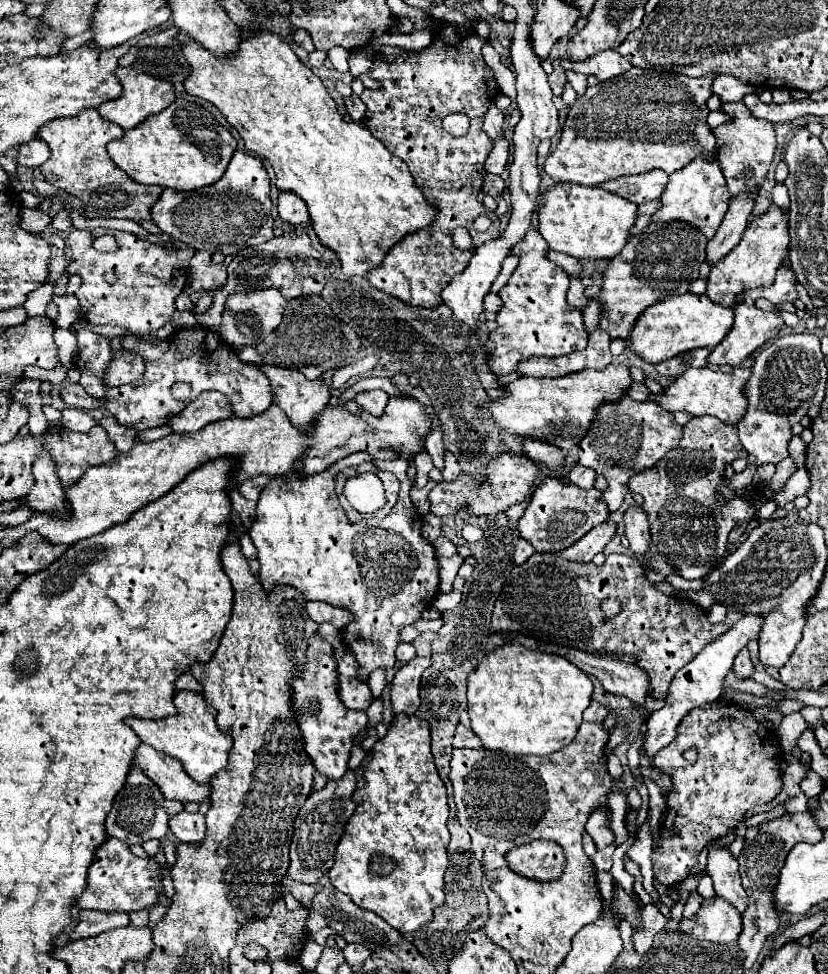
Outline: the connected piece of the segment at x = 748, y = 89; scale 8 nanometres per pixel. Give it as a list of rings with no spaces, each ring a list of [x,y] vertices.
[[[718,75],[712,83],[712,93],[716,93],[722,101],[728,101],[728,103],[737,102],[747,94],[758,95],[762,89],[764,88],[754,87],[730,75]]]

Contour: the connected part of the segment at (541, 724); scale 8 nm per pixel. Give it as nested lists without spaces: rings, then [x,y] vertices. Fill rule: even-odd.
[[[506,643],[498,649],[494,649],[492,653],[488,653],[482,659],[482,663],[478,665],[478,669],[474,673],[470,673],[470,677],[468,677],[468,715],[472,719],[472,731],[482,739],[482,745],[486,749],[494,749],[494,751],[498,749],[498,751],[506,751],[506,753],[512,753],[512,755],[540,755],[540,757],[546,757],[546,755],[552,755],[552,753],[556,753],[556,751],[560,751],[560,749],[564,749],[572,743],[572,739],[576,737],[578,727],[582,723],[582,713],[592,703],[592,693],[594,693],[594,685],[592,685],[590,677],[582,669],[572,665],[568,659],[564,659],[562,655],[532,651],[532,649],[526,649],[518,643]]]

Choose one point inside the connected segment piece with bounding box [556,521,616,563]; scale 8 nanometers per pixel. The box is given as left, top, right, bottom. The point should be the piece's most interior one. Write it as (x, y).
(593, 542)

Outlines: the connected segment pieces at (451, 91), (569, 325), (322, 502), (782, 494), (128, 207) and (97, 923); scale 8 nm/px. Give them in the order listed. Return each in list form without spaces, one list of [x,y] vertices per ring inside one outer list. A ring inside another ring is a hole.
[[[434,21],[434,25],[436,35],[426,49],[396,57],[376,55],[368,77],[380,81],[380,89],[366,87],[360,95],[366,105],[362,123],[386,145],[392,155],[400,157],[408,165],[426,201],[430,201],[430,205],[436,209],[436,217],[428,229],[402,237],[398,245],[386,253],[384,261],[366,273],[368,281],[376,289],[418,307],[440,305],[442,289],[468,265],[476,247],[496,239],[500,233],[500,221],[496,215],[488,231],[478,233],[472,227],[478,215],[490,213],[476,199],[486,175],[484,161],[492,151],[492,141],[482,131],[482,121],[490,103],[500,93],[494,71],[482,57],[482,47],[488,45],[490,39],[476,35],[464,25],[448,21]],[[446,31],[454,31],[454,35],[444,35]],[[450,113],[468,115],[470,129],[466,135],[454,137],[444,131],[442,119]],[[456,227],[466,227],[470,231],[474,241],[472,249],[462,251],[454,247],[452,231]]]
[[[528,229],[526,237],[518,245],[514,245],[514,255],[520,259],[520,263],[498,293],[504,305],[496,313],[498,329],[488,335],[488,339],[494,341],[494,351],[490,353],[488,365],[494,373],[500,375],[516,371],[516,363],[522,359],[534,355],[568,355],[584,349],[588,343],[582,309],[570,307],[566,301],[568,275],[562,267],[548,259],[548,245],[546,241],[542,241],[538,229]]]
[[[358,451],[358,453],[352,453],[352,455],[348,455],[348,457],[340,459],[340,461],[336,461],[336,463],[330,465],[326,471],[316,473],[316,475],[310,475],[310,477],[298,477],[298,475],[278,475],[278,477],[272,477],[272,479],[268,481],[268,485],[266,485],[266,487],[262,489],[262,493],[260,493],[258,507],[256,507],[256,519],[254,519],[252,527],[250,527],[250,537],[252,537],[252,543],[256,545],[258,561],[260,561],[260,581],[262,581],[262,587],[264,587],[266,591],[272,591],[274,585],[288,583],[288,585],[294,585],[296,589],[300,589],[302,595],[306,597],[306,601],[326,601],[326,603],[336,605],[336,607],[346,607],[346,609],[350,609],[350,611],[356,615],[356,619],[354,619],[350,625],[346,625],[346,629],[344,629],[346,633],[342,633],[342,637],[344,637],[346,647],[352,649],[352,653],[356,655],[356,661],[362,665],[358,679],[368,679],[368,675],[370,675],[372,669],[378,669],[378,667],[390,669],[390,667],[394,667],[394,663],[396,663],[394,651],[396,651],[396,647],[398,647],[398,643],[400,643],[400,639],[398,639],[400,629],[406,627],[406,625],[410,625],[410,623],[414,623],[414,621],[418,621],[418,619],[420,619],[420,613],[428,607],[430,599],[438,593],[438,561],[436,561],[436,557],[434,557],[434,545],[432,545],[428,539],[422,537],[422,515],[418,515],[418,511],[414,509],[414,505],[412,505],[412,501],[410,501],[410,495],[408,495],[408,493],[410,493],[410,479],[406,477],[408,467],[410,467],[408,461],[404,461],[404,459],[383,461],[382,469],[392,471],[392,473],[398,477],[398,481],[400,481],[400,495],[398,495],[398,501],[396,501],[396,505],[392,507],[392,511],[390,511],[384,519],[368,519],[368,527],[352,525],[352,523],[348,521],[348,517],[346,517],[346,513],[344,513],[344,509],[342,509],[342,505],[340,505],[340,501],[338,501],[338,495],[336,495],[336,491],[334,491],[334,477],[336,477],[336,473],[340,473],[342,469],[346,469],[346,467],[358,467],[358,465],[364,463],[364,461],[366,461],[366,463],[372,463],[372,461],[374,462],[374,457],[372,457],[370,453],[366,453],[366,451]]]
[[[800,467],[800,469],[796,469],[796,473],[794,473],[786,483],[784,483],[782,491],[774,493],[770,499],[772,499],[778,507],[784,507],[784,505],[786,505],[786,503],[790,503],[796,495],[804,495],[808,487],[810,487],[808,473],[806,473],[806,469],[804,469],[804,467]]]
[[[84,109],[74,117],[54,119],[38,131],[38,137],[52,149],[50,159],[40,167],[48,183],[66,189],[76,195],[84,207],[86,217],[120,217],[132,221],[150,221],[154,203],[158,201],[162,187],[142,185],[132,181],[116,163],[110,159],[106,145],[114,139],[122,139],[124,129],[104,121],[96,109]]]
[[[82,909],[80,911],[80,923],[72,933],[72,939],[82,939],[82,937],[92,937],[116,927],[126,927],[130,925],[130,917],[126,913],[102,913],[102,911],[92,911],[92,909]]]

